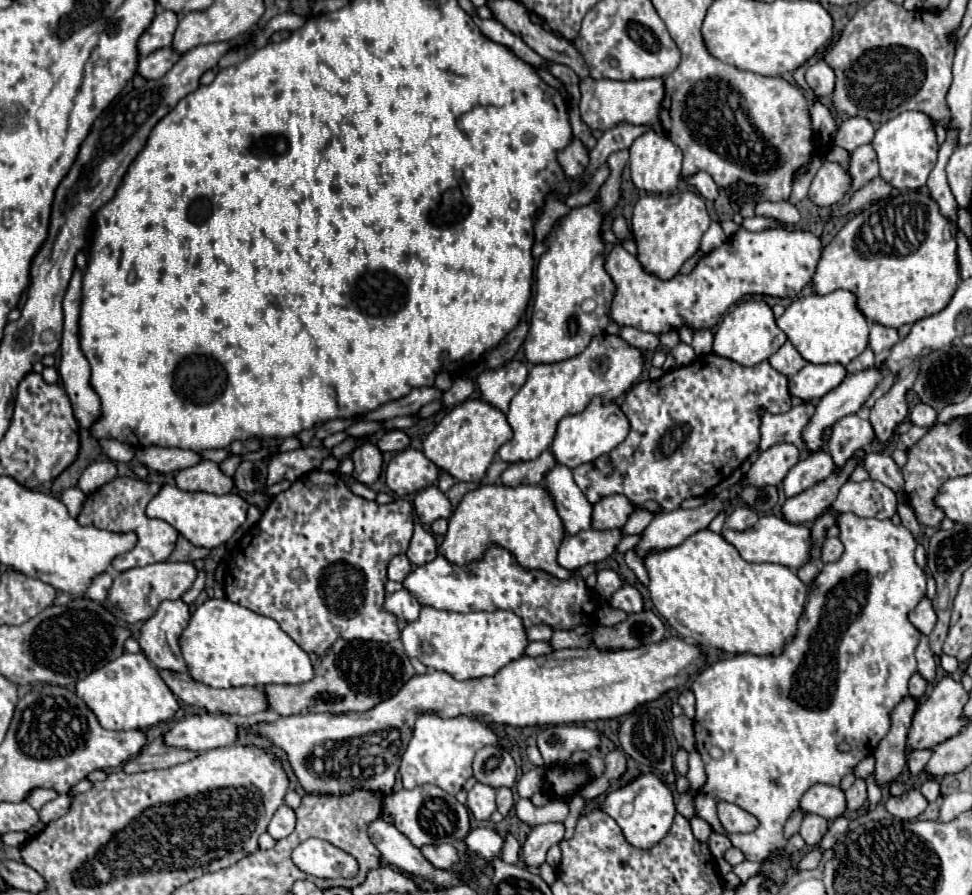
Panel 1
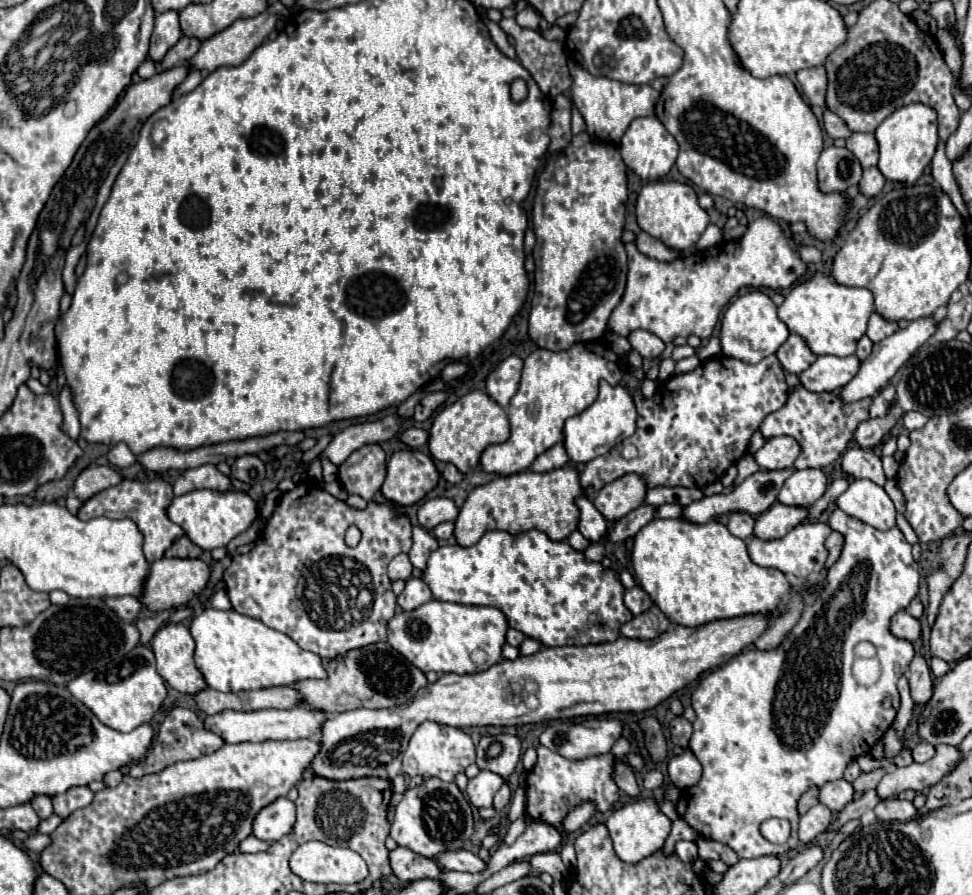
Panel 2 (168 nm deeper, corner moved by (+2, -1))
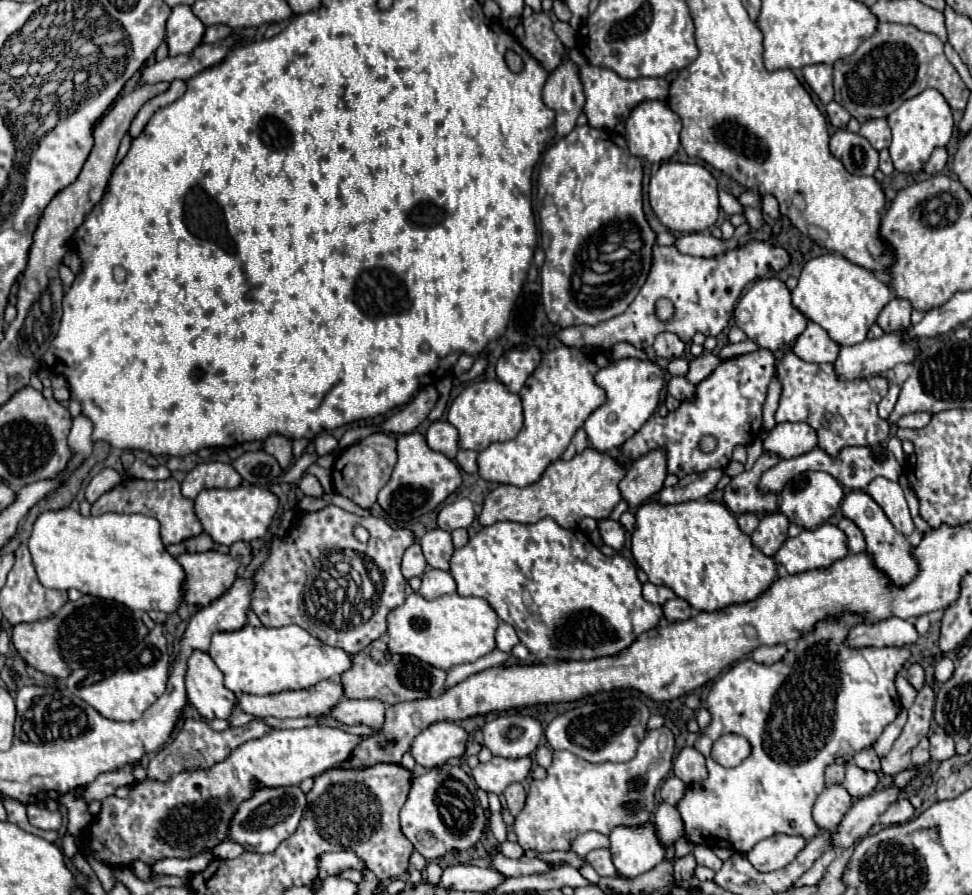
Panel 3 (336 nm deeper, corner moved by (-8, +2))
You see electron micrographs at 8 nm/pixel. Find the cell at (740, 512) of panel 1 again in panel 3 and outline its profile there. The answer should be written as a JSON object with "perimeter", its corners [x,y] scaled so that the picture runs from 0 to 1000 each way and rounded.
{"perimeter":[[[763,573],[763,575],[759,575],[759,587],[761,587],[761,591],[763,591],[767,598],[774,598],[776,591],[780,589],[780,584],[782,584],[782,580],[780,580],[780,575],[776,575],[776,573]]]}

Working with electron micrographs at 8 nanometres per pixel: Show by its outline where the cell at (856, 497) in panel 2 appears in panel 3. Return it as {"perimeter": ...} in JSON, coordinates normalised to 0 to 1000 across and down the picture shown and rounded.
{"perimeter":[[[901,533],[899,537],[895,537],[889,551],[893,551],[909,569],[912,578],[918,582],[922,593],[926,593],[932,600],[940,596],[940,584],[938,584],[938,578],[930,558],[930,549],[924,540]]]}

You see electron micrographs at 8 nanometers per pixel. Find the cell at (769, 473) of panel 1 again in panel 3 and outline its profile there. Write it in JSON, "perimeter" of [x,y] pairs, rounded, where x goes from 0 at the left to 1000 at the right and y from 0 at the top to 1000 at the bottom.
{"perimeter":[[[802,473],[786,491],[786,504],[802,513],[817,513],[835,504],[840,493],[840,482],[829,473]]]}

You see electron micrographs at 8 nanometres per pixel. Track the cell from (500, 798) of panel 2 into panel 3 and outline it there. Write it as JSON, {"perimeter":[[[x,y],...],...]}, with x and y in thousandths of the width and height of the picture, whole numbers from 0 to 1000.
{"perimeter":[[[527,875],[521,884],[519,884],[519,891],[521,891],[521,897],[523,897],[523,904],[525,908],[531,913],[537,902],[539,902],[539,895],[541,895],[541,884],[535,875]]]}

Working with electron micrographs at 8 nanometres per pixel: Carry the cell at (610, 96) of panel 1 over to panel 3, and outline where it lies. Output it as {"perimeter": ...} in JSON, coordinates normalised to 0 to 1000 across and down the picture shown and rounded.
{"perimeter":[[[593,53],[584,57],[584,64],[586,64],[586,68],[591,68],[595,73],[597,91],[599,91],[601,104],[603,104],[601,126],[605,131],[605,140],[609,140],[613,144],[630,146],[634,140],[644,137],[644,133],[648,131],[648,124],[652,124],[652,120],[656,120],[656,115],[660,115],[660,113],[685,113],[687,93],[681,86],[658,86],[658,88],[650,88],[650,91],[640,88],[628,77],[607,73],[605,66]]]}

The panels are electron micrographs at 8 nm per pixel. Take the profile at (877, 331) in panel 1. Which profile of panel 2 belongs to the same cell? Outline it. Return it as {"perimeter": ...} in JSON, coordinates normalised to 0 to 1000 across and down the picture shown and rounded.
{"perimeter":[[[899,349],[893,358],[893,369],[891,369],[891,375],[901,384],[905,380],[909,380],[912,375],[918,375],[920,371],[924,369],[924,362],[918,360],[918,358],[912,358],[907,355],[903,349]]]}

